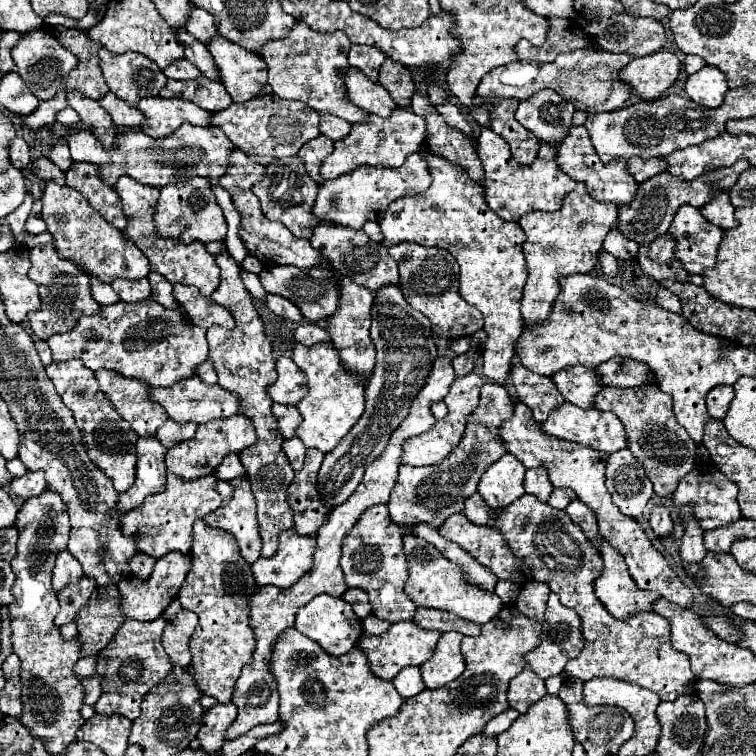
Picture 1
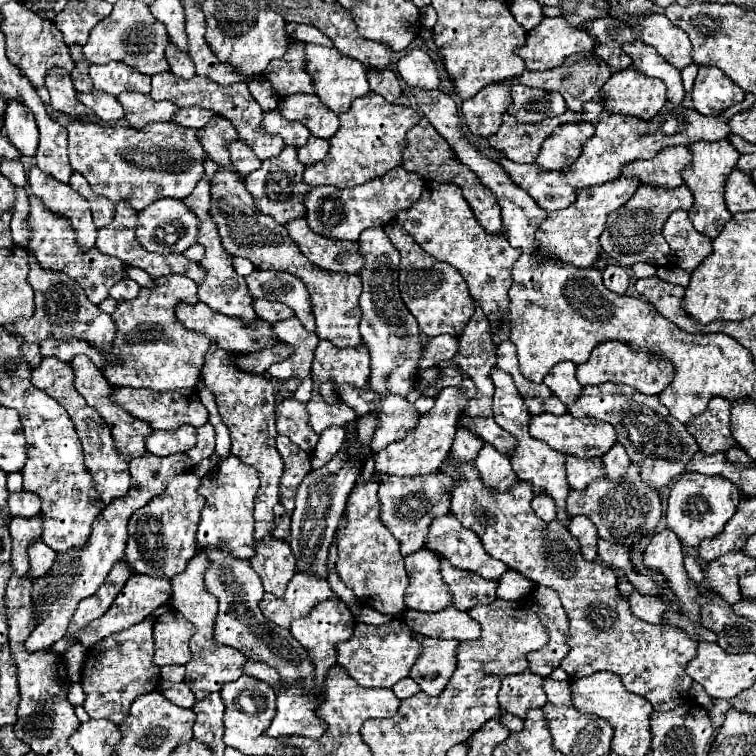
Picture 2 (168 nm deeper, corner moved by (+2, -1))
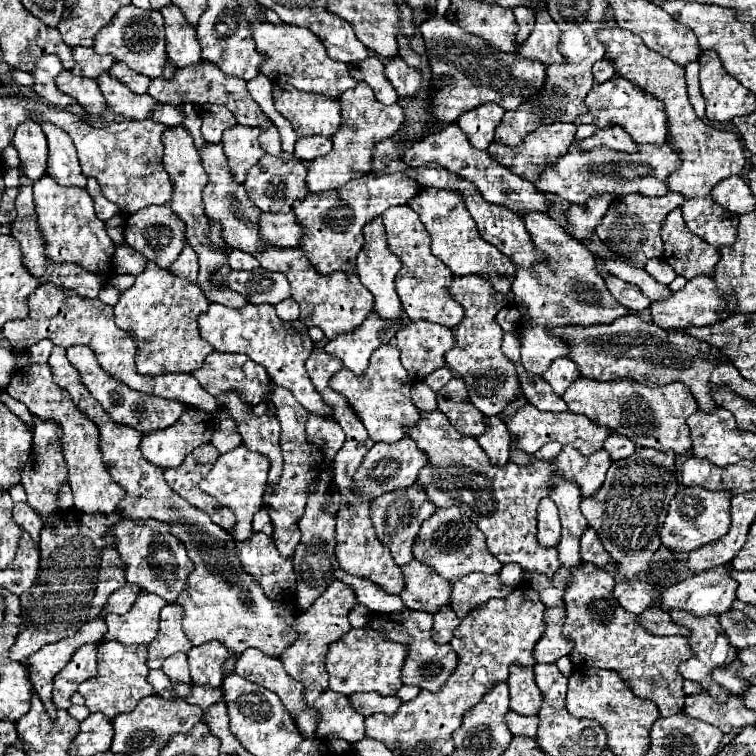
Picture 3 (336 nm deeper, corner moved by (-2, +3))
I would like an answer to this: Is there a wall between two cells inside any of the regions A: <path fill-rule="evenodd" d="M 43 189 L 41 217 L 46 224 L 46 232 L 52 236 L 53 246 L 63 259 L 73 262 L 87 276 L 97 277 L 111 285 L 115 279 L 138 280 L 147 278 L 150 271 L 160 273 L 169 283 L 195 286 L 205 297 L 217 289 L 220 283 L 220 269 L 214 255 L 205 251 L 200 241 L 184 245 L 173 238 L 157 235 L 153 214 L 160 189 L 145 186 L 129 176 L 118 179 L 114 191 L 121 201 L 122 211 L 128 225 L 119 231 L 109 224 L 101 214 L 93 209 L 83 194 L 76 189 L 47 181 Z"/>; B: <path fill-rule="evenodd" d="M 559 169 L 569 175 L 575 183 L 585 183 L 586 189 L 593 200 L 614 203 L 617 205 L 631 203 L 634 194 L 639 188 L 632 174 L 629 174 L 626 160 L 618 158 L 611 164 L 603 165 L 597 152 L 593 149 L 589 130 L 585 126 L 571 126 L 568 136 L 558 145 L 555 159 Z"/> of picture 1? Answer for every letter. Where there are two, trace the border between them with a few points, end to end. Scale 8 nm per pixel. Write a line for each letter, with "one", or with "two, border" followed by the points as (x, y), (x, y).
A: two, border (122, 231), (122, 234), (148, 261), (151, 270)
B: one

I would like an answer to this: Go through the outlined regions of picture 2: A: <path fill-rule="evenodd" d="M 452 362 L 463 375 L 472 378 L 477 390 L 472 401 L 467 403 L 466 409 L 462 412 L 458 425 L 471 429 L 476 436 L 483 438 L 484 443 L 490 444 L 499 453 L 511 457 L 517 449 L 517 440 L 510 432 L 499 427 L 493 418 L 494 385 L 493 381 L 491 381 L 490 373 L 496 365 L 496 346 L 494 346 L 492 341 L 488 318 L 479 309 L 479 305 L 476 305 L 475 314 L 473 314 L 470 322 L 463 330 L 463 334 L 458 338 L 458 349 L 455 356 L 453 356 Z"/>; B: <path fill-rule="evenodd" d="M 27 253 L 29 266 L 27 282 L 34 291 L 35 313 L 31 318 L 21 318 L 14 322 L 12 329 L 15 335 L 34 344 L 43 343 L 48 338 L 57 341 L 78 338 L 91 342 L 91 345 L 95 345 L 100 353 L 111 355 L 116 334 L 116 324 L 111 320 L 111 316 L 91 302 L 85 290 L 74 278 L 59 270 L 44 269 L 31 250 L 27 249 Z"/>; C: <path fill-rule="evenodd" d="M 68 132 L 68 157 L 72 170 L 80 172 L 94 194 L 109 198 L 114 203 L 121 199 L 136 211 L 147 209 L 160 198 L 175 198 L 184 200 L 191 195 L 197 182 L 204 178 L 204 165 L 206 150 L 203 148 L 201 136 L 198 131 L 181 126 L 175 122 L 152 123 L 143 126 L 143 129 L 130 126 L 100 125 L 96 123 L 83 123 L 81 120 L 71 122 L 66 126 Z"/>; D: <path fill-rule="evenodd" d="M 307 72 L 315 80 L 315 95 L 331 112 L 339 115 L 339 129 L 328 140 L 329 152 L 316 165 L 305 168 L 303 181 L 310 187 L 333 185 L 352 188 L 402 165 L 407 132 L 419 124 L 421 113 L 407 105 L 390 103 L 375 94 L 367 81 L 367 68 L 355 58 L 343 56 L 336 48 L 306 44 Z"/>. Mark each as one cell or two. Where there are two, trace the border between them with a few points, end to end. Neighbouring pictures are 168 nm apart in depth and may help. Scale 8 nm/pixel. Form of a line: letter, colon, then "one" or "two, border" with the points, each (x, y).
A: two, border (462, 417), (464, 416), (468, 420), (481, 416), (492, 417)
B: one
C: one
D: two, border (370, 91), (364, 96), (357, 97), (350, 104), (350, 107), (339, 115)

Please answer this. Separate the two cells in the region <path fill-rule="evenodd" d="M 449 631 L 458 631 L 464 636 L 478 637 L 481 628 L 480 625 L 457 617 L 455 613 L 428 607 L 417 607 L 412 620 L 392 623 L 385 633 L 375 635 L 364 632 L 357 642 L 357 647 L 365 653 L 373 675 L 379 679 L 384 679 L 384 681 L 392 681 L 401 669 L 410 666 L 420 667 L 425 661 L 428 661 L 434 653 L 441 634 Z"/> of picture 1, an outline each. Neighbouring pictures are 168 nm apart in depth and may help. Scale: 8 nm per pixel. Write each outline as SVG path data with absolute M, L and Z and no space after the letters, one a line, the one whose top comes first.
M417 607L412 620L420 629L438 631L439 634L458 631L464 636L478 637L481 631L480 625L461 619L455 613L428 607Z
M405 620L390 624L389 629L380 635L364 632L357 642L357 647L365 653L373 675L384 681L392 681L401 669L410 666L420 667L428 661L434 653L439 637L441 634L438 631L420 629L413 620Z

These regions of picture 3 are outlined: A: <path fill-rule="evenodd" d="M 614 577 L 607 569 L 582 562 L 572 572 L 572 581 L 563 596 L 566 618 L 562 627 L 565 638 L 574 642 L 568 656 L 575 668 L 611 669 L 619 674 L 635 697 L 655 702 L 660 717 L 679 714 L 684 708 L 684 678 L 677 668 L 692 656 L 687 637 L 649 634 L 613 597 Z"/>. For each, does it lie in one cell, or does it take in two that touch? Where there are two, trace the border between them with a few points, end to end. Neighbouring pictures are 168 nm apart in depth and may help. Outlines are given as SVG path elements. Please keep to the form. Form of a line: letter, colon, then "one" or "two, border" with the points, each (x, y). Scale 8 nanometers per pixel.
A: one

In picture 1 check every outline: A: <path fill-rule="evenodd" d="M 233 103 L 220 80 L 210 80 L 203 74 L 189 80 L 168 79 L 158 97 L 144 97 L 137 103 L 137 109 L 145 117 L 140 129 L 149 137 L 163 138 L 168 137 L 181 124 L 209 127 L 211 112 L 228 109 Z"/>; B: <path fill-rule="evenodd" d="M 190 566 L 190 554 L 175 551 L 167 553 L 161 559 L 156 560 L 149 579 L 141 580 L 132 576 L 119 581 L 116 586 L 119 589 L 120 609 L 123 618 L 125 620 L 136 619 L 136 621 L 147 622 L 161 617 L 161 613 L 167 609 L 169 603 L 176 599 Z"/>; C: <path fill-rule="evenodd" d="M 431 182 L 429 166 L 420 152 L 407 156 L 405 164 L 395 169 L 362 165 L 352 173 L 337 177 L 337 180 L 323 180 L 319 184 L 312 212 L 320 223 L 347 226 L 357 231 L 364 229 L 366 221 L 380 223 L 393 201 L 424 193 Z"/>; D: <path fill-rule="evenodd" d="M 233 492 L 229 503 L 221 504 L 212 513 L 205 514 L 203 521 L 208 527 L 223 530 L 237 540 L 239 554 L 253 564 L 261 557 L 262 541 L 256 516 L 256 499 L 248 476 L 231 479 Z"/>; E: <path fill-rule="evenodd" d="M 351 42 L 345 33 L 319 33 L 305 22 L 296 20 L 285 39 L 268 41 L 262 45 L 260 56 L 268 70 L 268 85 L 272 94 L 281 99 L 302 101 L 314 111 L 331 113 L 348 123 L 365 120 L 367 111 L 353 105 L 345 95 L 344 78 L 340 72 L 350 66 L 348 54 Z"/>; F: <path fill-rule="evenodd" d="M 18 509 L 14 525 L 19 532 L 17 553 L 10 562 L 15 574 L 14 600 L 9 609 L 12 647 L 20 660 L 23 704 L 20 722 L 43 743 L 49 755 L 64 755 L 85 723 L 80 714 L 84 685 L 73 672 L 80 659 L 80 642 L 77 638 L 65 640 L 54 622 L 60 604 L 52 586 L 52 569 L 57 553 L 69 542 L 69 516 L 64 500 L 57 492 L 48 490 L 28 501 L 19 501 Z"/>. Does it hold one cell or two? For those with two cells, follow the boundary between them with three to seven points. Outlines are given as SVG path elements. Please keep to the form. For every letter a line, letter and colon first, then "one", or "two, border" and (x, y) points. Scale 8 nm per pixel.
A: two, border (158, 97), (186, 99), (210, 112)
B: one
C: one
D: one
E: one
F: one

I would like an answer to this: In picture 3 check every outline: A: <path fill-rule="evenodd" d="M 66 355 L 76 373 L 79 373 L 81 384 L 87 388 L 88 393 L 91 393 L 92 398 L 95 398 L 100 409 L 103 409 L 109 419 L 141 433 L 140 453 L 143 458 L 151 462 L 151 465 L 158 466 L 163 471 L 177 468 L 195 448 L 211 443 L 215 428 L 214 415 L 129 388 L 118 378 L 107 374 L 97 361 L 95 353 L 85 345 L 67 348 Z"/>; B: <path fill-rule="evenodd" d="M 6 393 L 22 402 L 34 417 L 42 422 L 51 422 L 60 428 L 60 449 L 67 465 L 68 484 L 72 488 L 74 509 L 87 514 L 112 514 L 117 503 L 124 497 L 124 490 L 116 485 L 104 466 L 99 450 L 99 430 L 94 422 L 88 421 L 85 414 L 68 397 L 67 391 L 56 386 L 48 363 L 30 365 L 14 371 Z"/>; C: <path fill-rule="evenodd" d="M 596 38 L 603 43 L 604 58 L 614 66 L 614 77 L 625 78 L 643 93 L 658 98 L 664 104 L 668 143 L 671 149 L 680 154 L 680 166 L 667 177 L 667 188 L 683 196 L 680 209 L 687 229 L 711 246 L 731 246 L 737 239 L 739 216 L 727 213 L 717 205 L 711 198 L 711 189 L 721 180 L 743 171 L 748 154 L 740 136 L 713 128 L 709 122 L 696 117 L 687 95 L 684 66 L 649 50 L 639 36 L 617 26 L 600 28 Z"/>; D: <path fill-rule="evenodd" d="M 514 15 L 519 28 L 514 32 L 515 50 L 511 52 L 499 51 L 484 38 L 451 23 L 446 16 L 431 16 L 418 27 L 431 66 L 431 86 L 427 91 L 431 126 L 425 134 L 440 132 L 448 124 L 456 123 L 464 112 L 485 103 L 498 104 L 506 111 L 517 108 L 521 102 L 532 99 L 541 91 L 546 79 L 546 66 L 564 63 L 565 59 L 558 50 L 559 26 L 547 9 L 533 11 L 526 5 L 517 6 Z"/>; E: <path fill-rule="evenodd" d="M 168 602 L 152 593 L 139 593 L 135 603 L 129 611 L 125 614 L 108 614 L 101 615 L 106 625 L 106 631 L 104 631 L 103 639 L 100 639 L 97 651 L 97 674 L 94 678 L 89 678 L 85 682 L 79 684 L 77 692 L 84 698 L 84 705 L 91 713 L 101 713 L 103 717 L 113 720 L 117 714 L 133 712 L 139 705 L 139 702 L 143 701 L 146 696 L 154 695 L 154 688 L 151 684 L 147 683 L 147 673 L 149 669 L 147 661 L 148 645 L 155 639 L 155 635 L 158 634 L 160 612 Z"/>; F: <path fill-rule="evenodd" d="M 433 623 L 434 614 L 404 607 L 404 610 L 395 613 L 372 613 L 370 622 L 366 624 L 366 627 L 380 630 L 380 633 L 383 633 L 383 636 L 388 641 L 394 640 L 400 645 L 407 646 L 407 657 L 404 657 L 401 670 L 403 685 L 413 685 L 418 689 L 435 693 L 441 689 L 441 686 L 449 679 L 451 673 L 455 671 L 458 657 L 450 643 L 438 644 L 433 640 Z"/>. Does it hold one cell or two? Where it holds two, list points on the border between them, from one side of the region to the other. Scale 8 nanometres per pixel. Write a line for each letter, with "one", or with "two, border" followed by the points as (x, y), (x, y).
A: two, border (186, 407), (178, 419), (171, 425), (142, 435)
B: one
C: one
D: two, border (535, 11), (534, 25), (529, 35), (517, 49), (522, 55), (536, 59), (545, 66)
E: two, border (100, 644), (109, 640), (115, 640), (123, 644), (147, 645)
F: one

